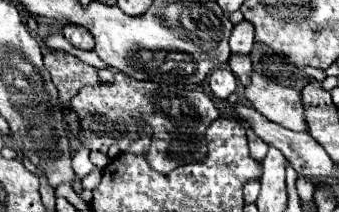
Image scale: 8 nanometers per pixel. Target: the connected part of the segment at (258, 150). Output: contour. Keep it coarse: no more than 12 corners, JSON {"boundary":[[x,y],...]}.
{"boundary":[[251,135],[249,149],[255,161],[263,161],[269,145]]}

